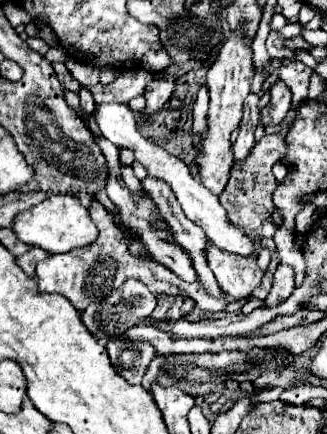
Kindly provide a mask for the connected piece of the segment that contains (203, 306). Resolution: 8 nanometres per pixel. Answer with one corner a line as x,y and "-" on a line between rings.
96,202
90,208
92,220
100,230
100,236
96,240
96,244
90,244
88,248
78,248
72,252
64,252
64,254
54,254
48,260
42,260
36,268
36,278
38,278
38,288
42,292
58,292
62,296
66,296
72,306
78,312
84,312
90,304
104,300
104,296
108,294
108,290
116,290
124,284
124,280
128,280
130,276
140,276
144,282
150,284
154,294
184,294
194,298
194,302
200,306
200,310
204,312
220,312
224,310
224,302
212,298
210,294
206,294
206,290
202,286
198,286
198,282
184,282
180,280
174,272
170,272
168,268
160,266
158,262
150,260
146,254
142,256
132,256
128,246
132,242
132,236
128,232
124,232
124,228
120,228
120,224
116,224
114,216
108,214
108,210

